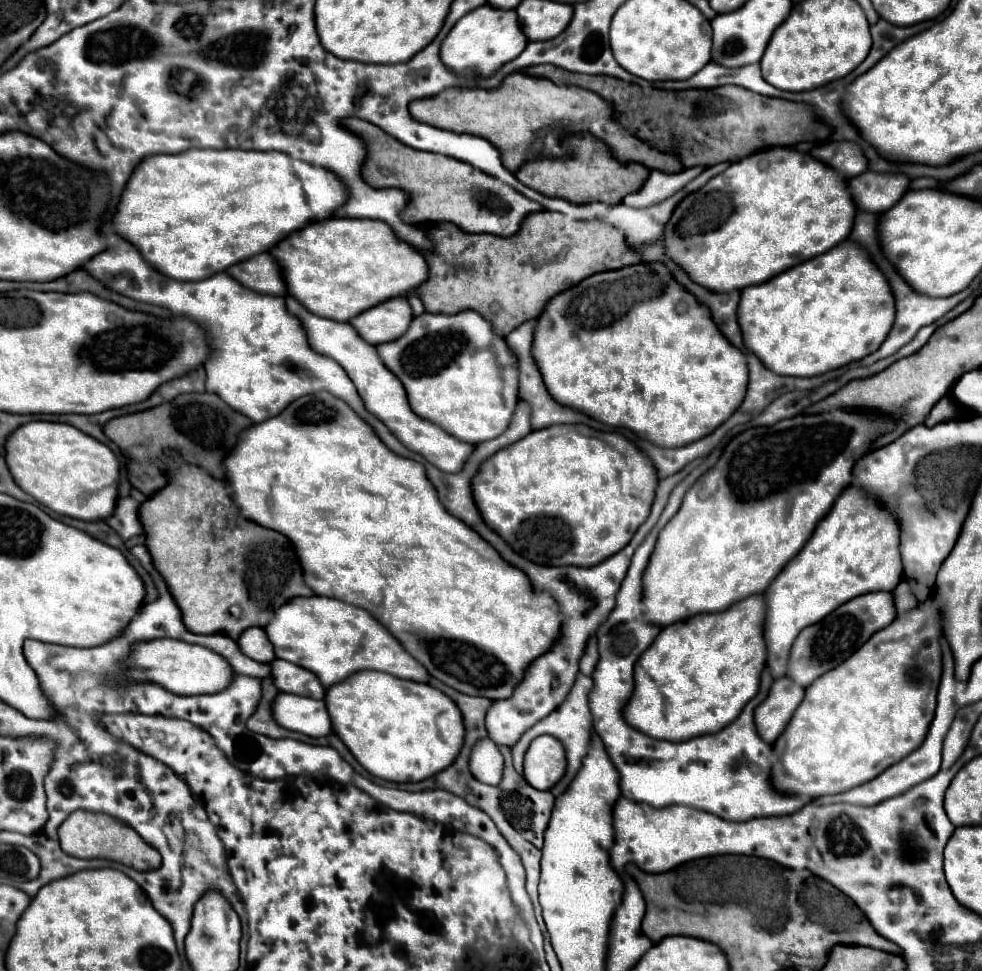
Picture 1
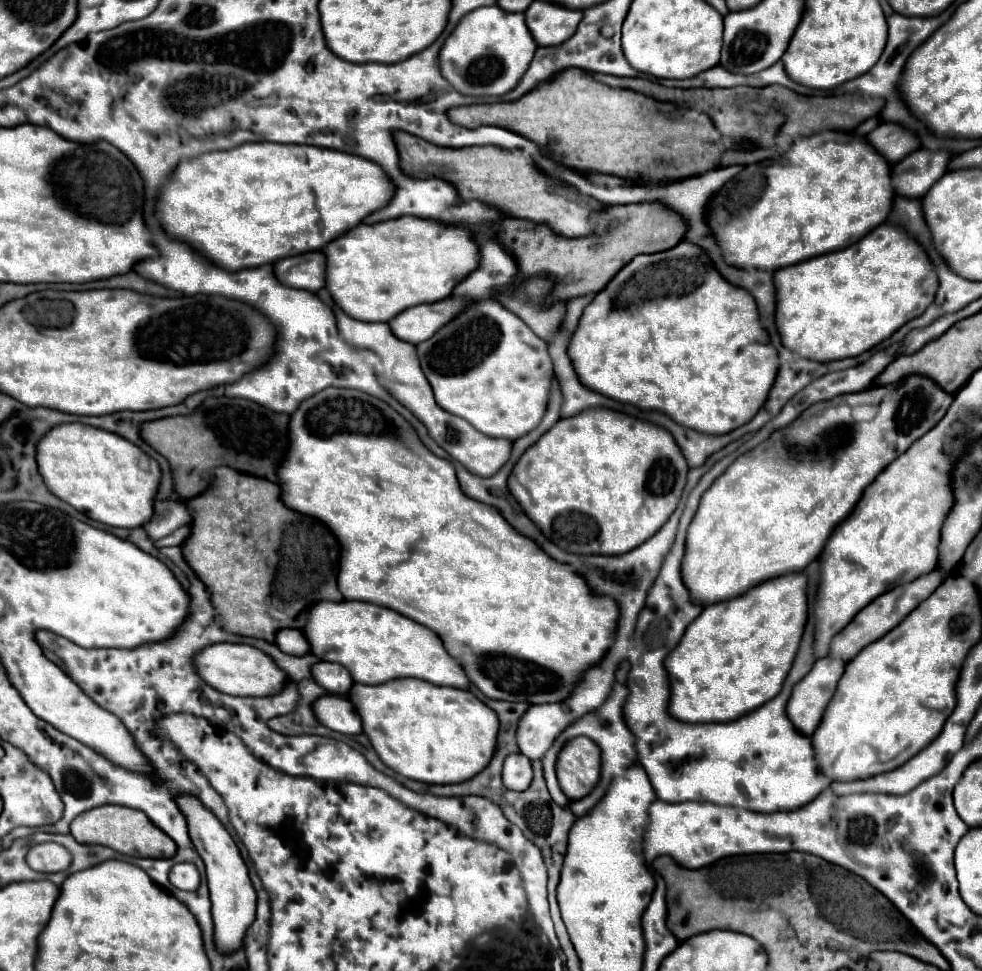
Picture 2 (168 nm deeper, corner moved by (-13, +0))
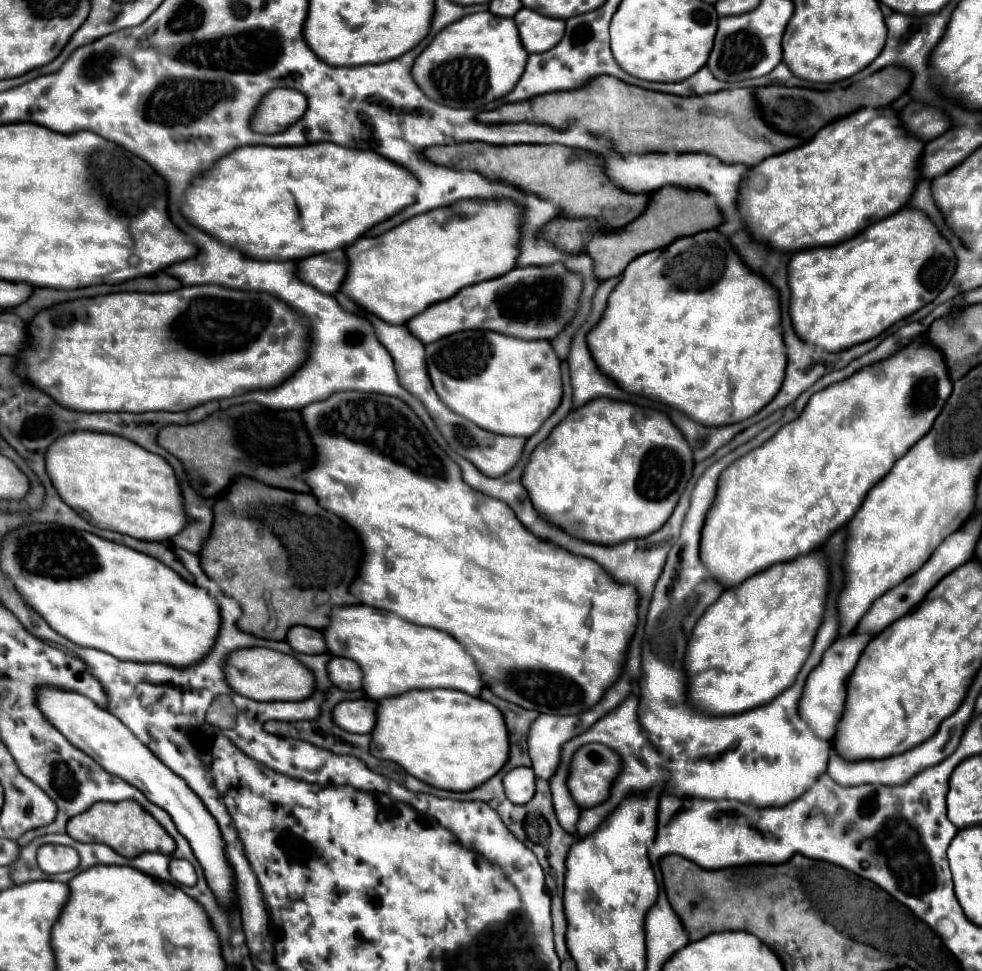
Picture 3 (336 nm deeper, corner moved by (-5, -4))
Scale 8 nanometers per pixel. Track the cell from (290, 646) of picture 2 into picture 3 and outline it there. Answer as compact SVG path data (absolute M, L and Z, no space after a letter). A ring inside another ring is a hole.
M292 627L286 635L286 643L296 651L296 653L324 653L324 641L322 641L322 631L310 629L310 627Z

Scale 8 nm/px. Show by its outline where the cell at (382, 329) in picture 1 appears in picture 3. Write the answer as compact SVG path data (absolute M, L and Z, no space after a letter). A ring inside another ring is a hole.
M564 265L512 269L502 277L464 287L454 297L430 305L412 317L406 327L422 343L466 329L490 329L520 339L552 339L574 317L580 291L582 279L566 271Z

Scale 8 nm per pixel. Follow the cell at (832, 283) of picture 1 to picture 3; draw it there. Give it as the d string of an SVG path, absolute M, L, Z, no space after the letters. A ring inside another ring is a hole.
M904 207L898 213L876 221L850 241L838 243L834 247L806 249L792 255L788 263L788 313L792 319L792 327L800 341L808 345L816 345L828 353L846 351L854 345L878 337L896 321L902 321L924 305L932 303L950 281L954 265L954 253L950 245L940 237L932 221L918 209Z

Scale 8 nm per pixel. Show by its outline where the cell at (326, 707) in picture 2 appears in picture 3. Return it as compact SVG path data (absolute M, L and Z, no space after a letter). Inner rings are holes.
M342 701L332 709L332 719L340 729L346 729L348 733L370 733L376 721L376 701Z

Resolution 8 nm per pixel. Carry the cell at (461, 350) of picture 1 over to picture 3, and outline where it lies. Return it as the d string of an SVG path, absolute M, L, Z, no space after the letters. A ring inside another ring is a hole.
M460 331L428 343L426 363L444 405L490 433L530 437L562 399L560 359L548 341L526 341L496 331Z

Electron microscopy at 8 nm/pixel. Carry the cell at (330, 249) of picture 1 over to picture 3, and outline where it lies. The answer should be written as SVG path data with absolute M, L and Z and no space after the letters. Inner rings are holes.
M458 201L450 207L416 215L378 237L360 237L352 245L344 247L348 271L340 291L378 319L392 325L404 325L426 307L450 299L462 287L500 277L514 269L514 261L518 257L520 221L522 209L512 201Z

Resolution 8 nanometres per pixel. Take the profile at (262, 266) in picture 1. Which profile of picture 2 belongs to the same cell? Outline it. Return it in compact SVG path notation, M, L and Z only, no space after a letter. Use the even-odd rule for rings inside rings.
M322 251L302 253L274 263L280 283L306 291L320 291L326 285L326 255Z

